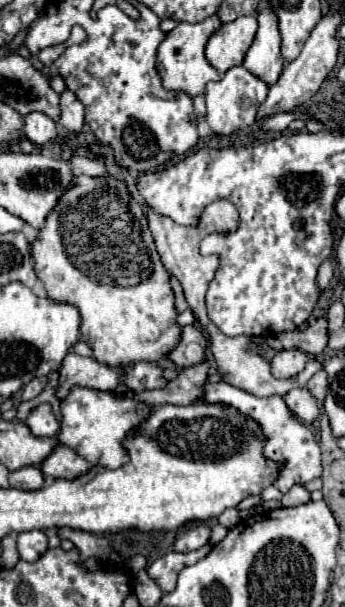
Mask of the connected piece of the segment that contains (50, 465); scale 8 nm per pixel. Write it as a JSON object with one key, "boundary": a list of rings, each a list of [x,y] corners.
{"boundary":[[[57,444],[51,450],[51,454],[39,464],[39,468],[47,478],[73,480],[73,478],[85,474],[89,470],[89,464],[85,458],[79,458],[79,454],[75,454],[71,448]]]}

